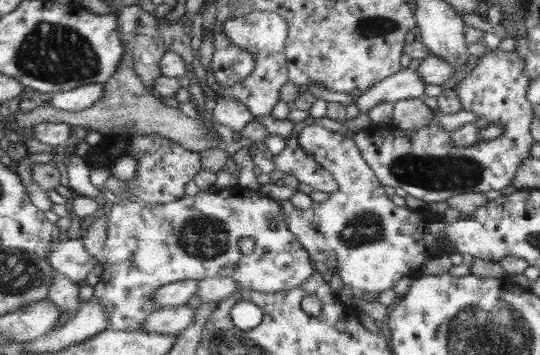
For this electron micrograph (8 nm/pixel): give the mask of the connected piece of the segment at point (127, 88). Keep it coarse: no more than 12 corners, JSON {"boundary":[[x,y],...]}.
{"boundary":[[127,48],[105,95],[83,111],[37,105],[18,127],[49,121],[102,136],[159,135],[199,153],[219,148],[199,120],[161,103]]}

